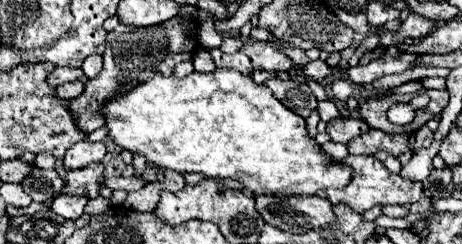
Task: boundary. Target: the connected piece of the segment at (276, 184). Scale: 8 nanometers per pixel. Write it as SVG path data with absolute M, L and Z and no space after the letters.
M213 70L207 74L191 72L177 80L173 76L155 76L127 94L113 96L105 106L107 128L113 142L129 152L143 154L147 162L175 170L175 172L199 172L209 178L229 178L243 184L243 190L251 196L313 196L317 190L345 188L353 170L347 164L337 162L323 152L321 144L309 136L305 118L285 108L269 88L259 86L253 78L243 76L237 70Z

